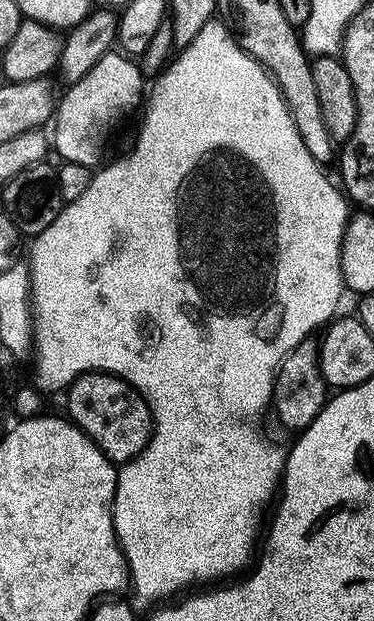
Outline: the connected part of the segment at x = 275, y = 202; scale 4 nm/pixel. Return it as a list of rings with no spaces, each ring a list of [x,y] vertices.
[[[217,19],[210,21],[207,27],[203,27],[203,31],[199,31],[197,38],[189,44],[189,48],[184,50],[180,56],[166,68],[160,77],[156,78],[155,85],[157,85],[157,90],[154,93],[152,90],[151,96],[148,98],[147,104],[143,109],[143,114],[145,113],[145,126],[142,127],[141,135],[137,139],[137,150],[130,157],[125,157],[122,161],[115,162],[114,165],[106,164],[94,176],[91,187],[87,187],[87,195],[83,195],[83,199],[75,199],[74,201],[68,202],[64,211],[59,215],[59,219],[55,219],[55,223],[51,223],[51,227],[47,227],[47,231],[43,231],[43,235],[35,238],[35,242],[32,244],[34,245],[34,251],[31,276],[33,278],[34,316],[38,335],[35,341],[35,351],[37,356],[39,355],[37,359],[36,388],[42,394],[48,395],[48,393],[59,392],[61,388],[62,392],[66,387],[72,385],[77,378],[82,377],[84,373],[111,373],[114,377],[122,377],[128,385],[135,386],[141,392],[153,416],[153,438],[149,440],[149,448],[141,452],[135,460],[130,461],[128,465],[124,466],[118,472],[117,494],[113,500],[113,522],[115,523],[115,531],[117,532],[117,542],[121,544],[121,549],[125,552],[125,561],[129,564],[131,589],[133,585],[133,589],[137,592],[137,597],[141,601],[162,600],[161,602],[164,602],[166,599],[176,598],[178,595],[192,590],[194,588],[192,585],[196,581],[201,584],[198,586],[205,587],[210,583],[221,583],[226,579],[236,578],[250,568],[251,562],[254,560],[253,548],[256,545],[258,548],[259,545],[257,532],[260,531],[261,524],[264,521],[266,524],[267,521],[265,508],[269,504],[269,508],[274,504],[275,498],[278,496],[279,490],[283,485],[285,459],[287,456],[284,448],[281,450],[275,442],[268,441],[265,438],[265,433],[261,430],[261,416],[267,411],[270,412],[273,403],[273,388],[277,382],[277,372],[281,369],[281,365],[289,358],[291,351],[295,351],[303,342],[310,340],[314,336],[313,332],[316,329],[318,331],[324,330],[338,316],[337,308],[341,305],[341,296],[347,293],[345,276],[341,273],[341,252],[343,251],[343,243],[345,242],[345,233],[349,230],[349,222],[351,220],[351,212],[349,213],[349,209],[351,210],[350,202],[347,200],[346,194],[338,186],[337,190],[329,182],[329,177],[325,174],[328,172],[311,155],[311,151],[307,151],[307,146],[303,144],[303,135],[299,135],[299,127],[295,125],[295,119],[287,107],[284,95],[281,94],[281,88],[273,80],[273,74],[265,69],[249,53],[246,53],[240,40],[238,40],[228,24],[222,23]]]

